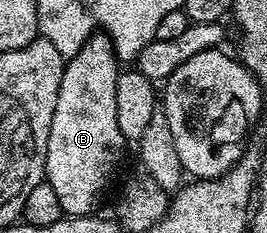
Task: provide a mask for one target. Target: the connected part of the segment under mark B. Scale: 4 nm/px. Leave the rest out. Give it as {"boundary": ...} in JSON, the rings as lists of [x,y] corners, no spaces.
{"boundary":[[[94,33],[64,64],[62,85],[58,85],[58,105],[46,145],[44,174],[50,189],[62,204],[65,216],[88,217],[104,191],[104,182],[116,171],[124,155],[126,140],[118,129],[116,82],[122,64],[116,57],[112,38]]]}

